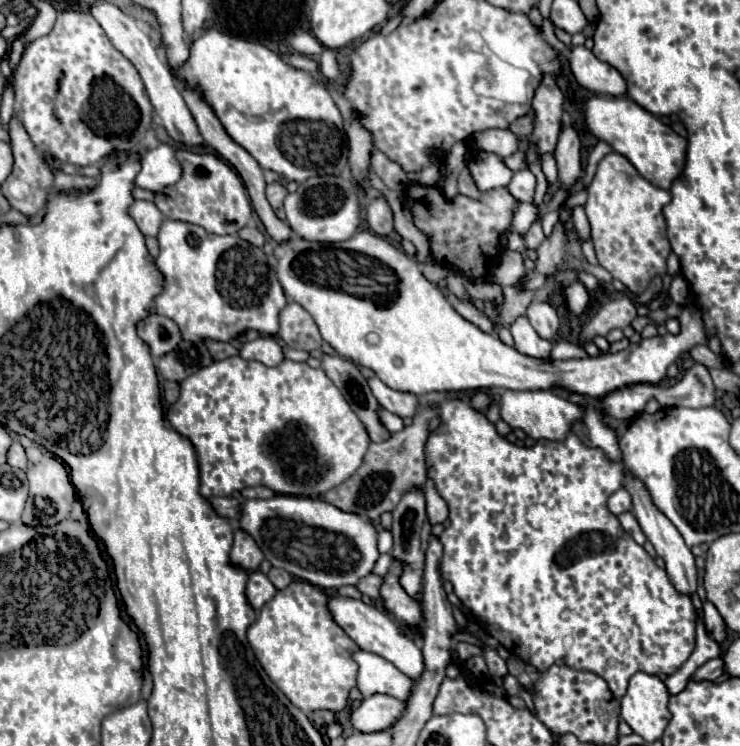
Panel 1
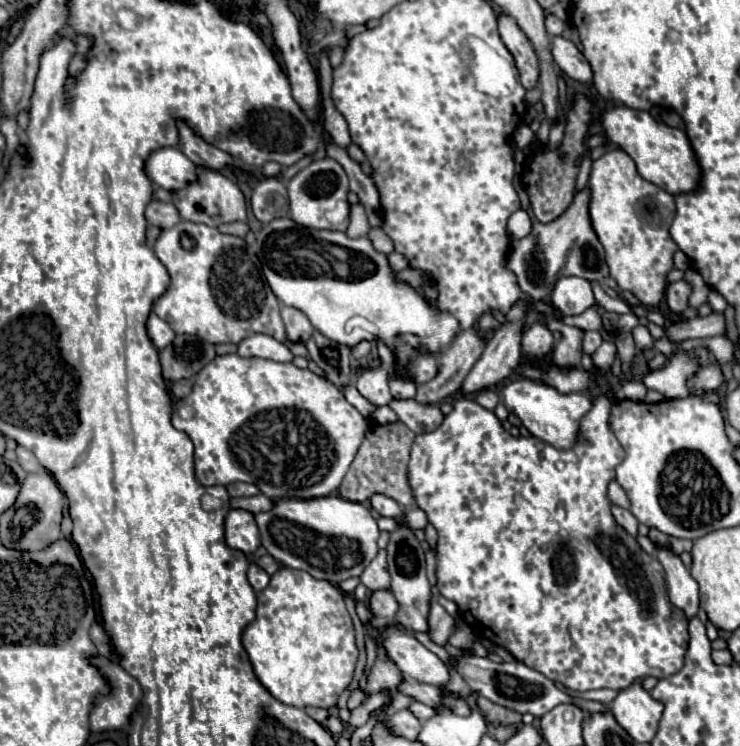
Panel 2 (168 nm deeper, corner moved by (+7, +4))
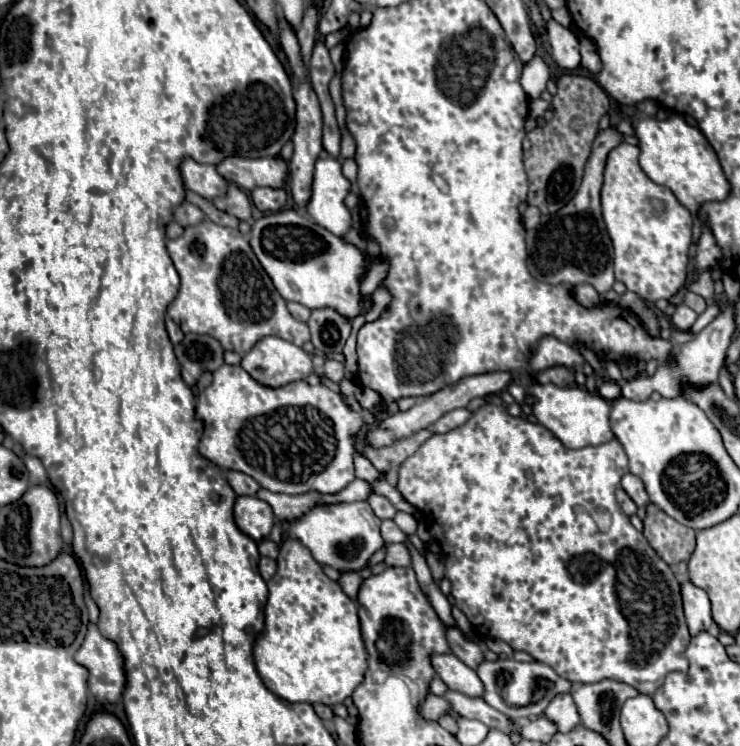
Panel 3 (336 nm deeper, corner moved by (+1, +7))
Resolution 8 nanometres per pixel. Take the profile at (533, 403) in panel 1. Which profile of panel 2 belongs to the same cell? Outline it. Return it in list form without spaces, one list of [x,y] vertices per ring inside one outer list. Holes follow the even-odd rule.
[[[520,378],[510,382],[508,386],[504,386],[502,396],[508,410],[512,410],[522,420],[530,434],[552,444],[558,450],[568,450],[580,440],[580,420],[592,408],[590,398],[582,392],[560,394],[556,388],[532,378]]]

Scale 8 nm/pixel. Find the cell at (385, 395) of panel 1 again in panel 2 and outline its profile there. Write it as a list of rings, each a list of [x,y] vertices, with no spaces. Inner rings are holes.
[[[392,400],[390,408],[398,414],[398,420],[404,422],[414,434],[432,432],[444,422],[444,414],[438,406],[424,406],[416,400]]]

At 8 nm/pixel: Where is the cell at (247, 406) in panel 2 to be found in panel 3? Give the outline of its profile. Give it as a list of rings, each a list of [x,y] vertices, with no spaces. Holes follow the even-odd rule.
[[[228,363],[218,367],[212,375],[214,375],[214,379],[212,379],[210,387],[206,387],[196,397],[196,417],[204,423],[204,433],[202,433],[200,443],[198,443],[198,451],[200,451],[202,457],[210,459],[220,469],[234,469],[234,471],[250,475],[264,489],[268,489],[272,493],[286,493],[286,495],[302,495],[302,493],[308,493],[308,491],[338,493],[348,483],[354,481],[354,453],[356,453],[356,441],[358,441],[358,435],[360,435],[360,431],[364,427],[364,421],[362,421],[358,411],[354,411],[354,409],[350,409],[350,405],[346,405],[346,401],[340,397],[340,393],[328,389],[324,383],[310,385],[308,381],[292,381],[290,385],[282,385],[278,389],[270,389],[268,385],[258,385],[258,381],[254,381],[254,377],[250,377],[250,373],[246,373],[246,369],[242,369],[240,365],[228,365]]]

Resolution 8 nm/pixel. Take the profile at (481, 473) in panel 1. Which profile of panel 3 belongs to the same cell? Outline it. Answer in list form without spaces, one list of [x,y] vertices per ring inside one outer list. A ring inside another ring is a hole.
[[[486,403],[478,411],[474,411],[472,417],[458,429],[452,429],[442,435],[434,433],[430,439],[426,439],[424,445],[410,459],[402,463],[398,491],[410,505],[414,505],[430,521],[430,533],[440,543],[442,561],[446,569],[444,577],[452,583],[452,597],[456,601],[456,607],[468,617],[468,621],[482,637],[496,637],[506,641],[512,649],[530,653],[536,661],[550,665],[560,677],[568,679],[570,683],[582,685],[582,683],[594,683],[602,679],[614,679],[636,687],[644,695],[654,695],[670,671],[688,669],[688,659],[682,653],[690,641],[690,631],[682,613],[680,583],[676,581],[670,565],[666,565],[666,561],[662,561],[658,553],[650,549],[646,537],[632,527],[628,515],[624,515],[620,505],[616,503],[614,491],[622,475],[626,473],[628,473],[628,459],[618,439],[612,439],[598,447],[584,447],[572,451],[566,449],[544,425],[530,423],[520,417],[512,417],[508,415],[506,407]],[[590,513],[612,513],[612,525],[606,531],[602,531]],[[532,529],[538,531],[536,533],[538,537],[548,537],[548,541],[554,541],[554,549],[540,547],[534,541],[536,535],[530,533]]]

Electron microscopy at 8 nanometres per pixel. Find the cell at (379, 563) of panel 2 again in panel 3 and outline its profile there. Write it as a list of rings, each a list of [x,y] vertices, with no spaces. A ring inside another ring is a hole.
[[[388,543],[386,545],[386,557],[384,557],[386,567],[408,567],[410,565],[410,553],[404,543]]]

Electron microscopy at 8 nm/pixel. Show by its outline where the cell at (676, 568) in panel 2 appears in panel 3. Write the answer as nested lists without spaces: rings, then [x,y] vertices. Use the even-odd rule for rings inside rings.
[[[686,579],[682,581],[682,601],[684,601],[684,615],[690,627],[690,635],[708,629],[712,623],[708,593],[696,587],[690,579]]]

